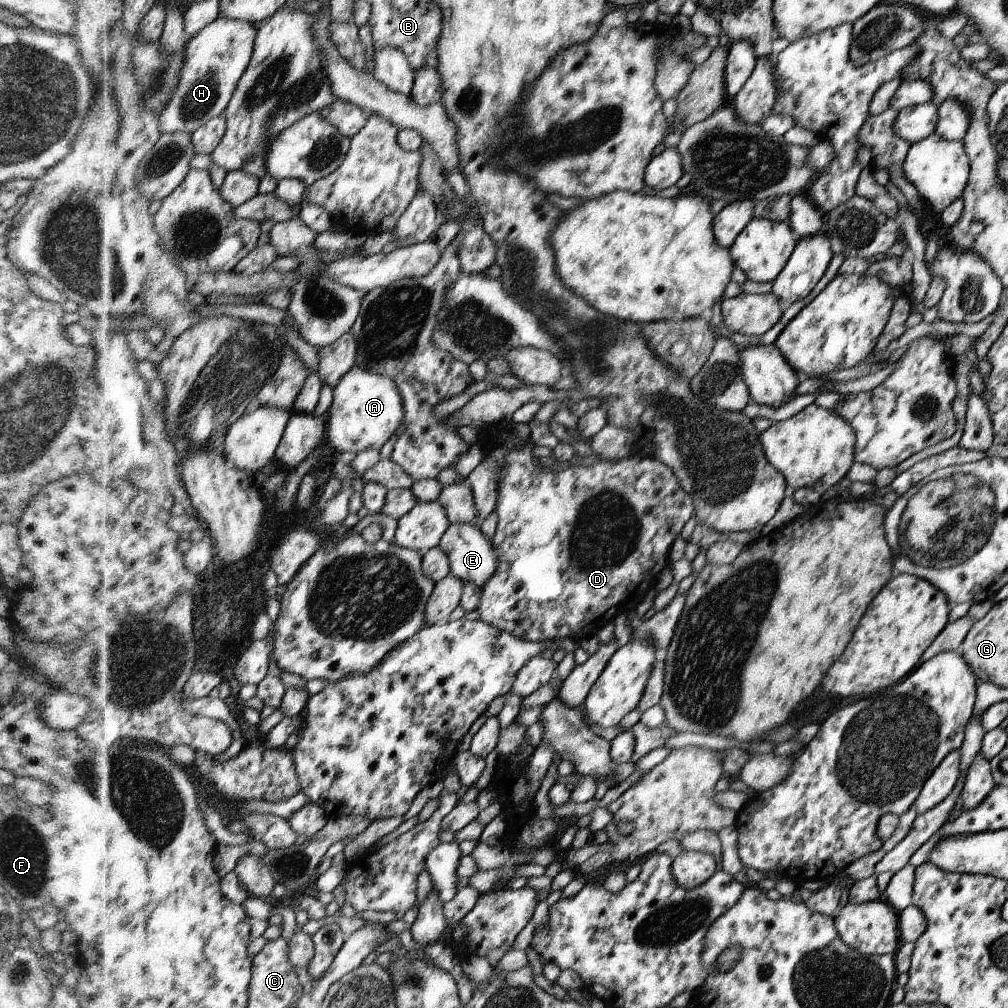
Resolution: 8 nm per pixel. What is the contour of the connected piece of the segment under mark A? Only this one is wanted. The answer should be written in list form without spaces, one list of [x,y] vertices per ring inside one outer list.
[[[352,367],[338,388],[335,388],[334,403],[327,413],[328,440],[338,453],[362,453],[368,449],[380,449],[402,426],[404,403],[394,381],[386,376]]]

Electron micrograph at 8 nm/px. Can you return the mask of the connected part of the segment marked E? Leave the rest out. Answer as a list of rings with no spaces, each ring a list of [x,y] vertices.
[[[470,523],[468,525],[451,524],[438,545],[447,554],[451,573],[464,583],[474,583],[481,588],[485,582],[495,576],[496,569],[499,568],[499,559],[493,542],[485,537],[479,526],[472,526]]]

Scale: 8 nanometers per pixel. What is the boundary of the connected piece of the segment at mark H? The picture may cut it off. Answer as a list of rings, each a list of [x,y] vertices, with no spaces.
[[[220,16],[195,38],[190,38],[179,85],[161,114],[161,131],[193,135],[201,126],[222,119],[244,73],[249,69],[258,37],[259,31],[250,21]]]

